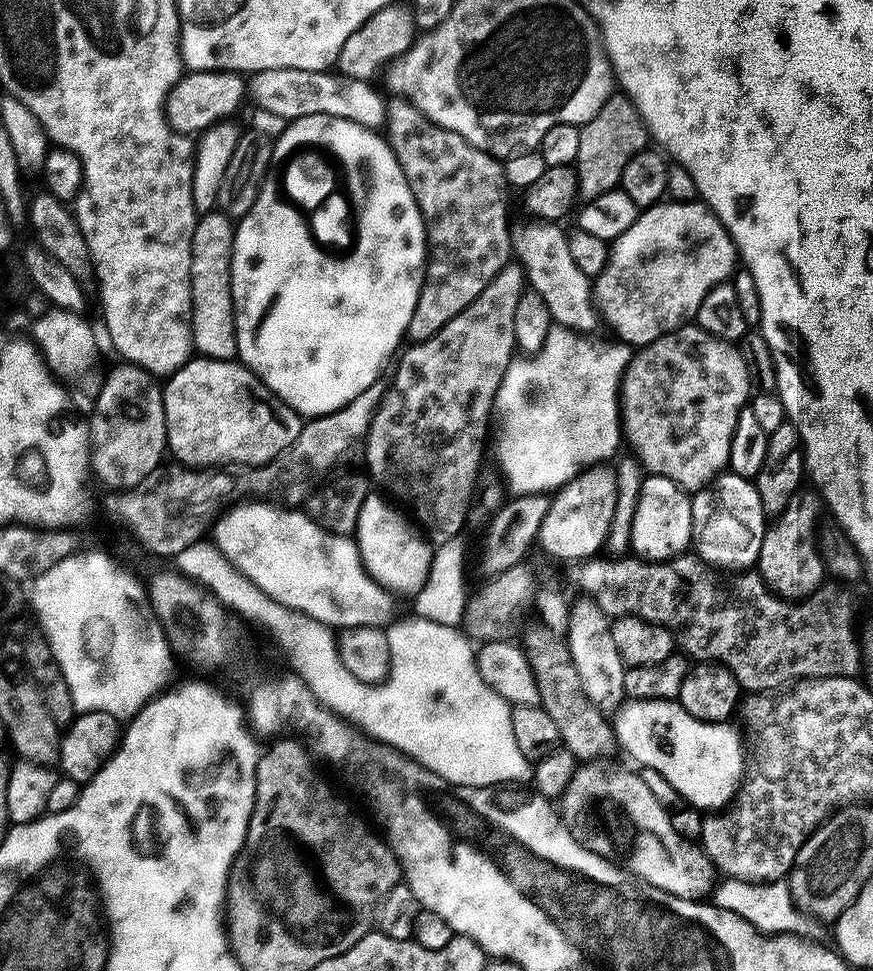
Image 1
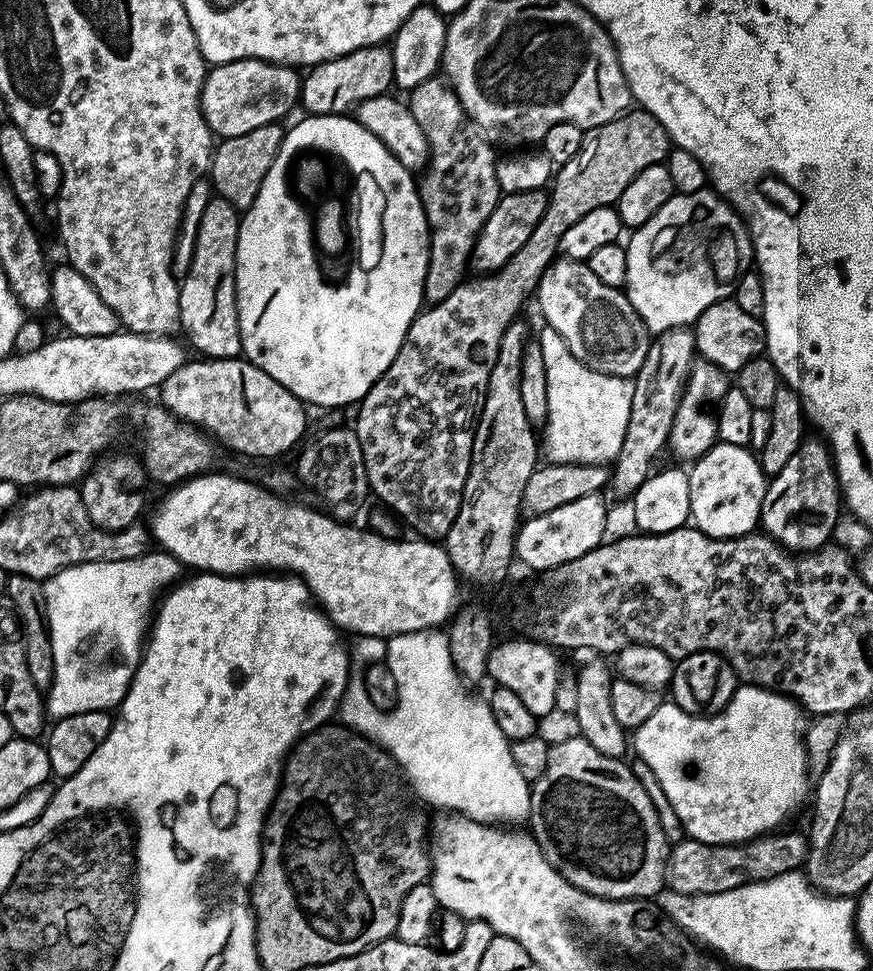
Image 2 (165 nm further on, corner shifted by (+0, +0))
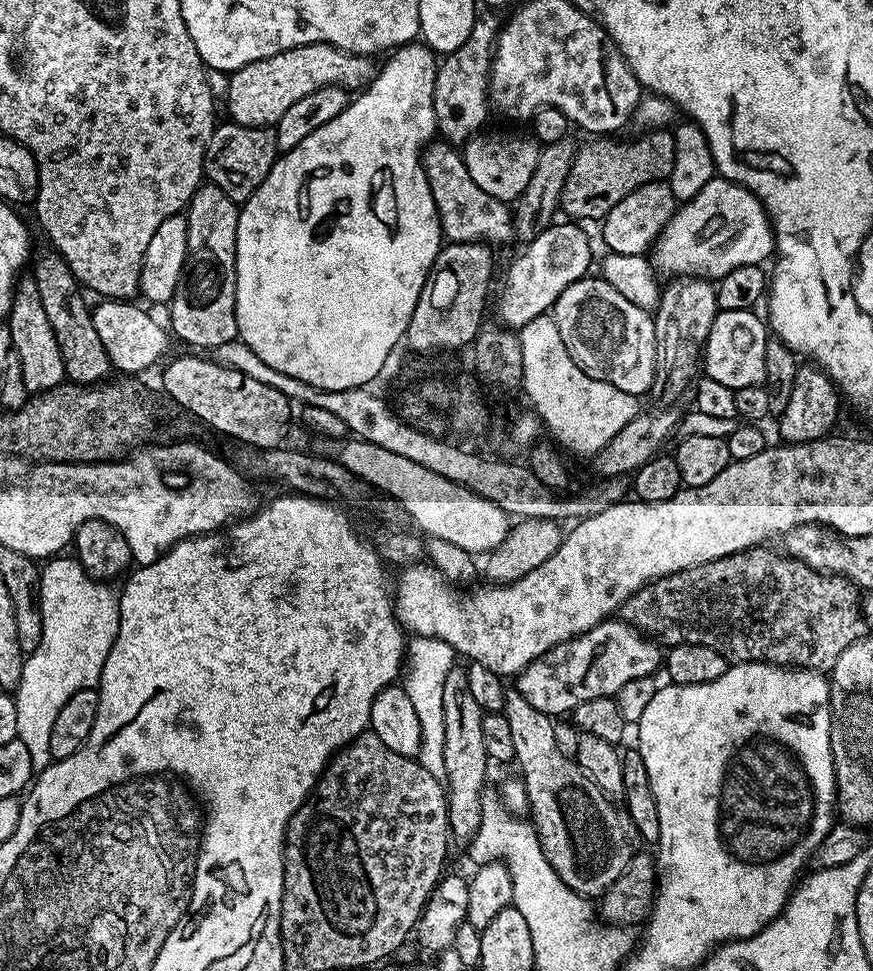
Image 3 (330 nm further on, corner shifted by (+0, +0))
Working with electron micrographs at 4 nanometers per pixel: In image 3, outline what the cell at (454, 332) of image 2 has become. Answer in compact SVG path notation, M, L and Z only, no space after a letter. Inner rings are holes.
M648 130L637 140L616 140L620 138L596 138L593 144L588 144L579 149L574 158L574 166L570 166L570 174L566 178L566 186L562 186L560 195L560 212L565 217L576 222L584 220L603 221L605 216L626 198L638 186L646 186L655 180L667 181L670 170L674 170L674 138L672 132L668 130Z

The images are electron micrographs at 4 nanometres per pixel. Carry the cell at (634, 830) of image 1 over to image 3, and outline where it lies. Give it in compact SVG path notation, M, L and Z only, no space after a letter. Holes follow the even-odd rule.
M514 686L504 693L503 713L506 722L510 722L510 731L514 737L515 763L520 764L518 776L523 780L528 795L530 823L540 839L540 849L552 863L552 869L556 871L558 878L562 878L562 882L570 890L585 898L603 897L604 891L622 875L626 866L630 866L638 851L640 835L632 815L617 801L616 805L612 801L615 799L610 798L609 793L603 792L569 753L567 756L560 749L560 744L556 741L556 728L552 725L555 724L553 717L542 710L534 710L534 706L530 706L530 702L526 702L526 698L522 698L522 694Z

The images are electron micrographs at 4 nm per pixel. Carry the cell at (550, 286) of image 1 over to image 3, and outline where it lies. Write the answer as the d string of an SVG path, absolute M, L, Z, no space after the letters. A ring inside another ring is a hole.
M589 274L562 290L550 315L578 370L637 398L650 392L656 368L655 322L645 309L622 298L604 279Z

